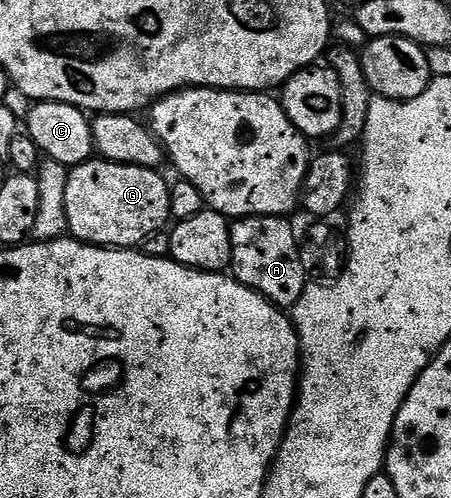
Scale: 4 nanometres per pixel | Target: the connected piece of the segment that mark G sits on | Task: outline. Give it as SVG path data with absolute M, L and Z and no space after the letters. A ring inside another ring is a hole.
M93 158L87 160L84 164L71 169L66 182L66 222L68 223L68 232L71 239L80 240L83 244L95 244L102 248L122 248L125 250L135 249L146 238L146 234L154 234L165 227L164 223L169 223L172 211L170 210L170 194L168 193L169 181L164 181L160 177L161 173L155 168L139 168L129 164L111 164L103 158Z

